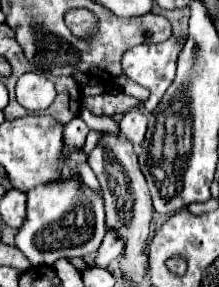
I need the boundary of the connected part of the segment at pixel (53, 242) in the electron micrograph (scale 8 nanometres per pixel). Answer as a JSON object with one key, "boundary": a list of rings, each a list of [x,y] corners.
{"boundary":[[[56,180],[56,182],[40,184],[40,186],[28,190],[28,216],[26,216],[24,226],[16,234],[16,248],[20,248],[32,264],[50,264],[52,266],[60,258],[94,254],[96,248],[100,248],[104,234],[106,234],[106,224],[104,224],[102,194],[90,190],[84,182],[78,182],[78,180]]]}

